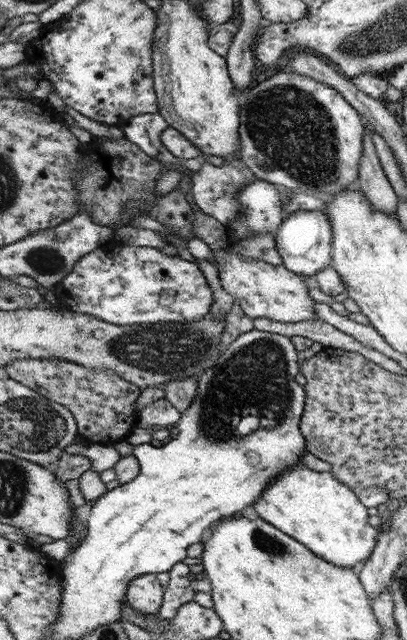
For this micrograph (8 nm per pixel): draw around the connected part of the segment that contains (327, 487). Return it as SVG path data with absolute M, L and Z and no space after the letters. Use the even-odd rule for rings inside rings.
M304 464L280 473L252 505L262 520L310 546L314 554L318 552L316 556L342 568L359 569L369 559L379 536L376 527L368 526L368 510L353 488L342 484L331 471L316 472Z

